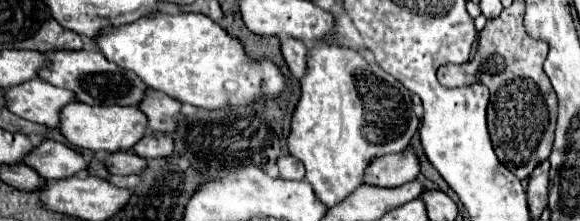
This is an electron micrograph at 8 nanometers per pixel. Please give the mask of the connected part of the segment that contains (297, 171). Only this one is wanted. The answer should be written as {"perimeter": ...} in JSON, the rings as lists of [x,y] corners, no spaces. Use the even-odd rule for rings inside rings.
{"perimeter":[[[289,154],[281,156],[277,160],[277,166],[279,166],[279,172],[281,172],[283,180],[303,180],[305,178],[305,166]]]}

